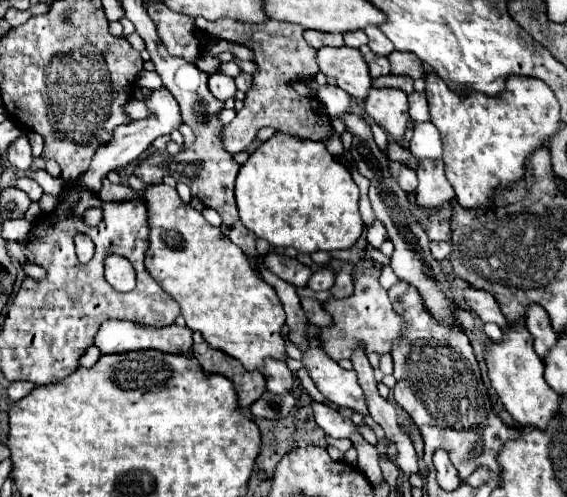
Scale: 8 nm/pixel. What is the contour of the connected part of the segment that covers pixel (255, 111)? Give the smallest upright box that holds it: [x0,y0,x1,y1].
[197,17,329,153]

